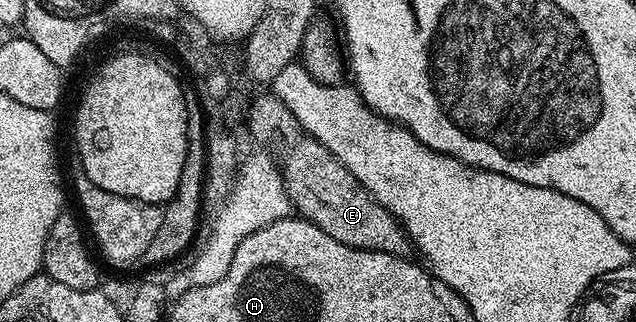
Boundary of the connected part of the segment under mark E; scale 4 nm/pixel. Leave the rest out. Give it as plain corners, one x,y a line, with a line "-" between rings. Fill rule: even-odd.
273,93
259,95
247,111
247,127
259,143
271,143
280,135
287,142
283,151
281,174
283,187
292,208
302,218
307,219
317,229
329,233
333,241
366,251
384,251
390,255
410,256
413,251
411,238
407,231
389,209
385,209
370,193
363,188
361,181
325,149
316,139
301,133
300,125
285,109
285,105

